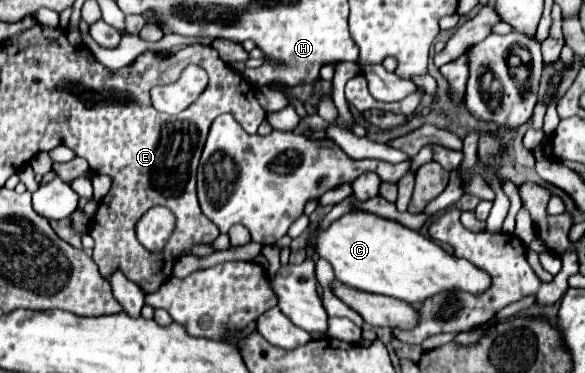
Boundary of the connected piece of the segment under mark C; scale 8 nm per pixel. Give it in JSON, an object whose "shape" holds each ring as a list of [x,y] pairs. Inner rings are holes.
{"shape":[[[346,213],[326,231],[314,231],[310,241],[316,243],[316,253],[330,261],[336,279],[352,289],[382,293],[406,303],[424,303],[442,291],[460,289],[470,295],[480,295],[490,289],[490,277],[486,271],[476,269],[470,261],[444,251],[418,231],[374,213]]]}

